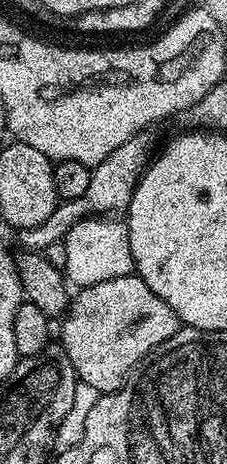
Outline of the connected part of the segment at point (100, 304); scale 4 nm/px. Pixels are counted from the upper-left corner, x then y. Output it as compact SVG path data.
M138 274L109 278L109 282L97 282L88 288L80 288L74 293L69 307L62 317L63 329L58 329L57 336L63 339L62 352L73 362L73 370L80 381L99 393L116 392L126 382L131 371L157 346L161 346L178 328L179 320L169 310L153 290Z

